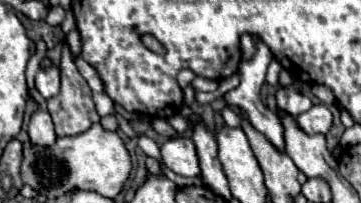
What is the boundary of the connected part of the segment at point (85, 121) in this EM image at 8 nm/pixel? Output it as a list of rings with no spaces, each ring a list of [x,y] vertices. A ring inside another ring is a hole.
[[[66,42],[61,54],[61,92],[47,100],[47,110],[55,122],[57,136],[75,136],[99,122],[89,84],[79,74]]]

